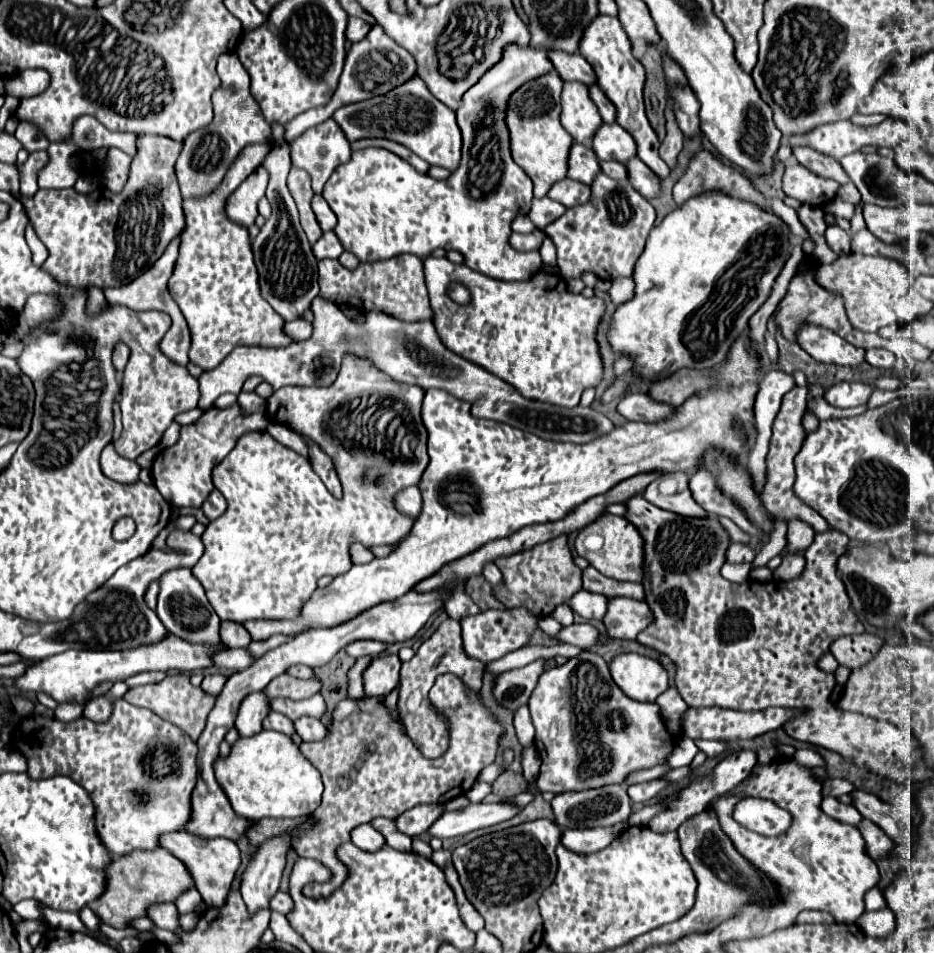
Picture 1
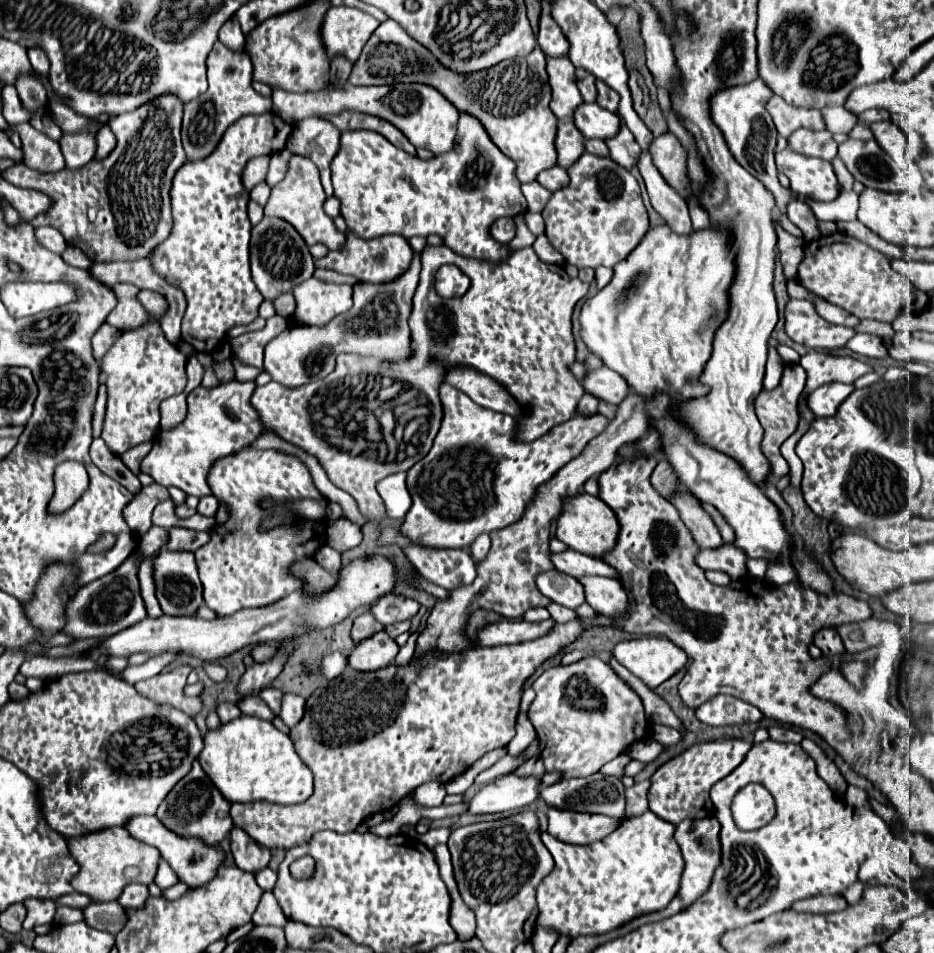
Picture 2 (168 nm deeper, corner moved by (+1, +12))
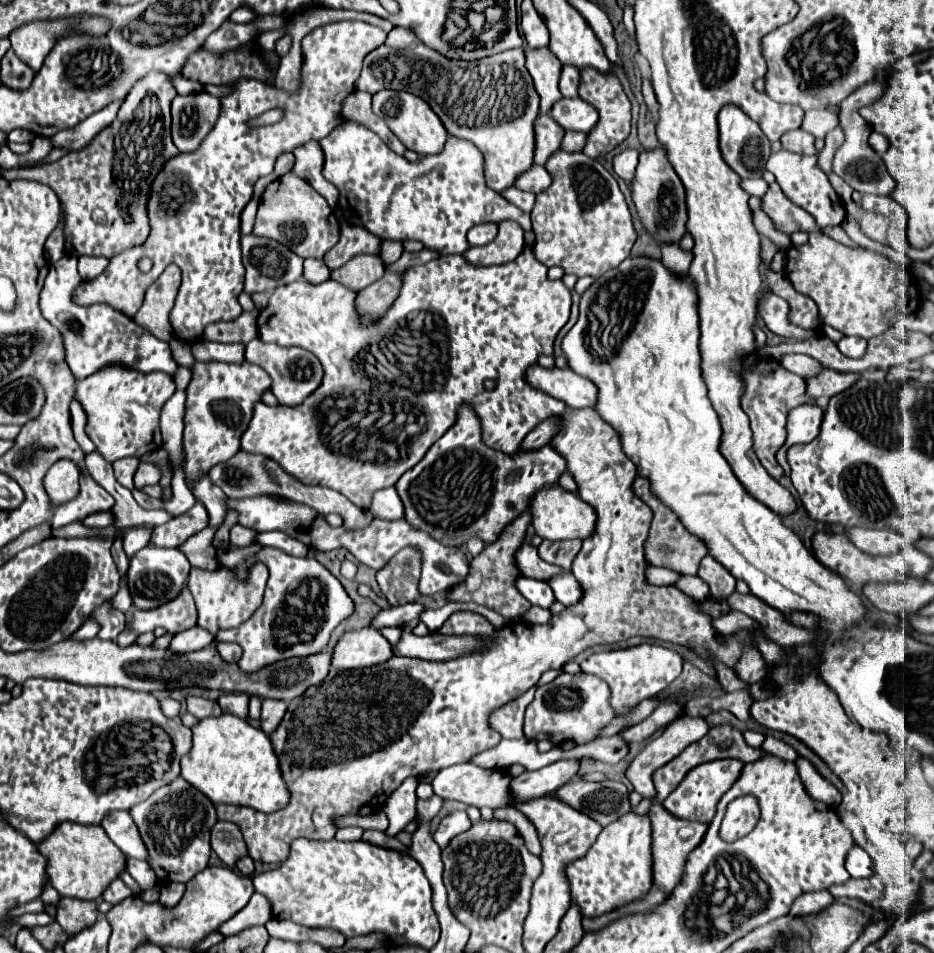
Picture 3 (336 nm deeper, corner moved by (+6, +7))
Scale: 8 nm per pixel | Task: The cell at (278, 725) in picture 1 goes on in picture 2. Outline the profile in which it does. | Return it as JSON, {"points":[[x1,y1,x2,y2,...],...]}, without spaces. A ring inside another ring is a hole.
{"points":[[252,695,252,697,244,697,238,701,238,707,244,715,254,715,258,719,266,719,266,721,272,721,274,719,274,713,268,709,268,705,258,699,258,695]]}

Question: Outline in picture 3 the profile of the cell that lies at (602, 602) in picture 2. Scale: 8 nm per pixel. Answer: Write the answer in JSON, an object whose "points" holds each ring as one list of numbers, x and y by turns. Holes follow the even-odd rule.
{"points":[[573,574,553,576,549,580,549,584,551,584,553,592,555,592,555,598,565,606,573,606,583,598,583,588,579,586,579,582,575,580]]}

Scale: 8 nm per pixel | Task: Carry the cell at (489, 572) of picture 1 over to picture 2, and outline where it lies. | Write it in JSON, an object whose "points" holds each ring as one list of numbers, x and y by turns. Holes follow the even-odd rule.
{"points":[[488,533,478,535,478,537,476,537,476,541,474,541,474,543,472,543,472,547,470,547,472,557,474,557,476,561,482,561,482,559,486,557,488,549,490,549,490,537,488,537]]}

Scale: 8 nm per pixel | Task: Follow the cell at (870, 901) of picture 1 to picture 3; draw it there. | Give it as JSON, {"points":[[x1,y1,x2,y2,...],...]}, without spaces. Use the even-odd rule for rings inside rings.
{"points":[[859,846,851,848,847,858,847,872,851,874,851,878,867,878,873,874,873,862,863,848]]}

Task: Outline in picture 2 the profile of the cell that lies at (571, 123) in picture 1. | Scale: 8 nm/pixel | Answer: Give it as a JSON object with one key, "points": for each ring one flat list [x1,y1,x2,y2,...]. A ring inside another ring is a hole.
{"points":[[548,57,546,71,552,87,552,101,550,101,552,113,558,119,572,117,574,109,582,103,582,95,574,79,572,61,568,57]]}

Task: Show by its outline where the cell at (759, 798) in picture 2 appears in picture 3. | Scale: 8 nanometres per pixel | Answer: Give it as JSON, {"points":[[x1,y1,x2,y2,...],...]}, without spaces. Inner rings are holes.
{"points":[[743,794,727,806,719,836,725,842,735,842,747,836,757,826,759,818,761,818,759,800,753,794]]}

